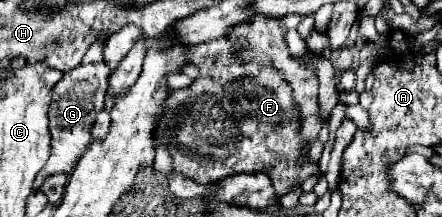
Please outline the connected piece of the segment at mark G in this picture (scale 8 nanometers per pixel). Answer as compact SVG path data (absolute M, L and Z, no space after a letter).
M94 43L94 47L90 47L90 51L86 51L86 55L82 59L82 61L98 61L96 65L82 63L74 71L64 73L62 81L54 87L50 115L48 115L50 117L50 135L52 135L52 155L50 155L46 167L42 169L42 173L36 177L34 189L38 189L42 185L42 181L54 173L70 175L70 171L74 171L74 165L78 163L78 159L90 147L90 129L96 121L96 115L104 109L104 97L106 97L108 77L110 77L110 69L106 67L106 63L102 63L102 47L104 47L104 43Z

